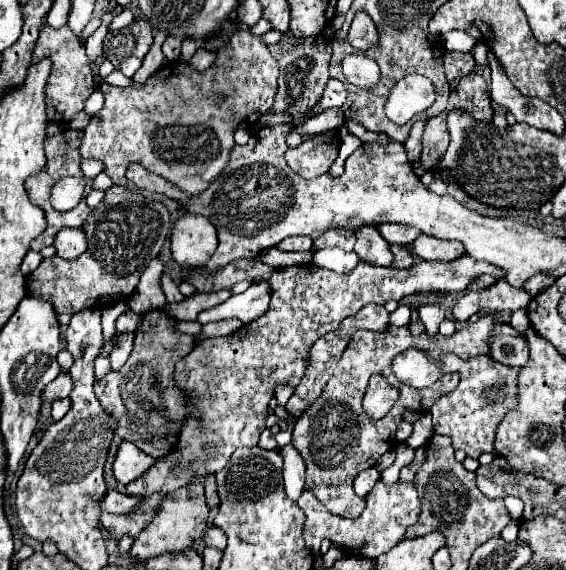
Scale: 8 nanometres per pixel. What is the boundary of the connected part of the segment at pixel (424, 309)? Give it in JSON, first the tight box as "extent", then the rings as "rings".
{"extent":[418,303,446,339],"rings":[[[438,303],[418,307],[418,317],[420,317],[420,321],[426,325],[426,331],[428,331],[428,335],[430,335],[432,339],[438,335],[438,327],[440,327],[440,323],[446,319],[444,307],[438,305]]]}

